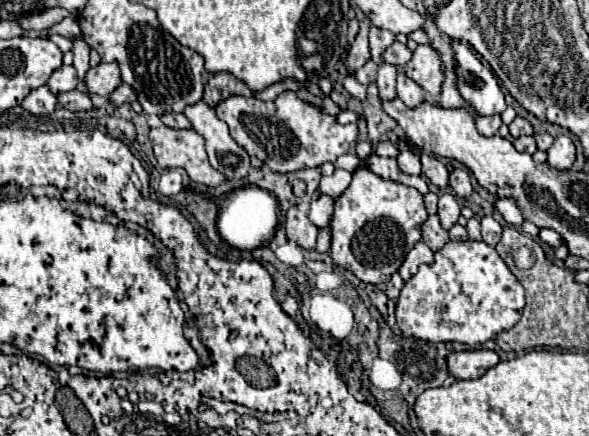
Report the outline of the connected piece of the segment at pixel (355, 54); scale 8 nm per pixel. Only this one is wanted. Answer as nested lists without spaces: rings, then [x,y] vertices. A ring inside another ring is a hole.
[[[368,19],[360,21],[360,31],[358,31],[354,43],[350,45],[350,53],[348,53],[348,59],[346,59],[346,67],[348,67],[350,73],[354,69],[362,67],[370,59],[370,51],[368,51],[368,29],[370,29],[370,25],[372,23]]]

